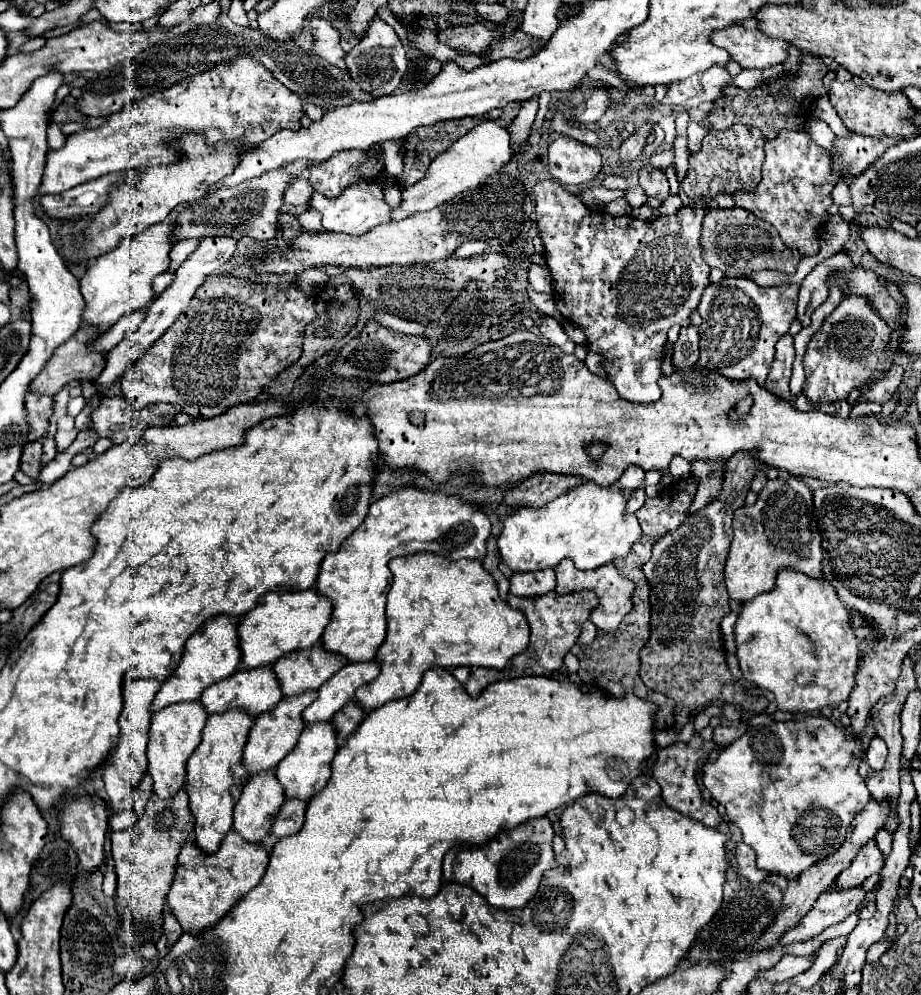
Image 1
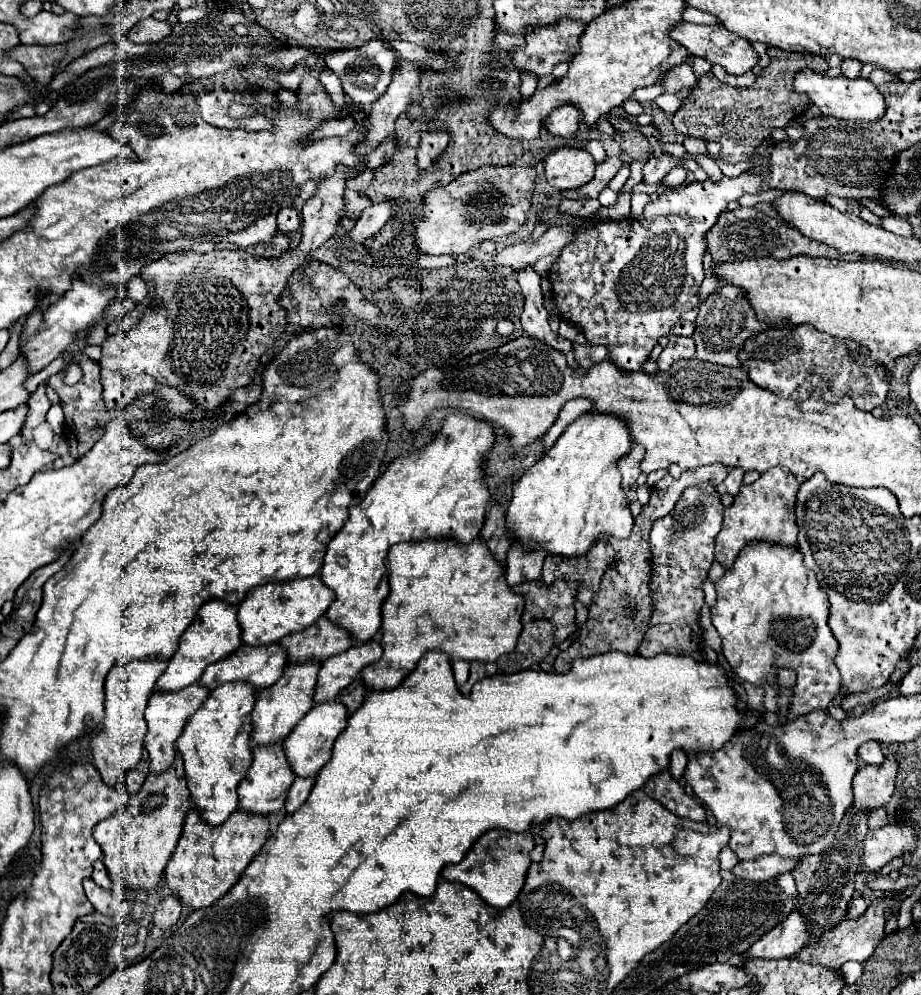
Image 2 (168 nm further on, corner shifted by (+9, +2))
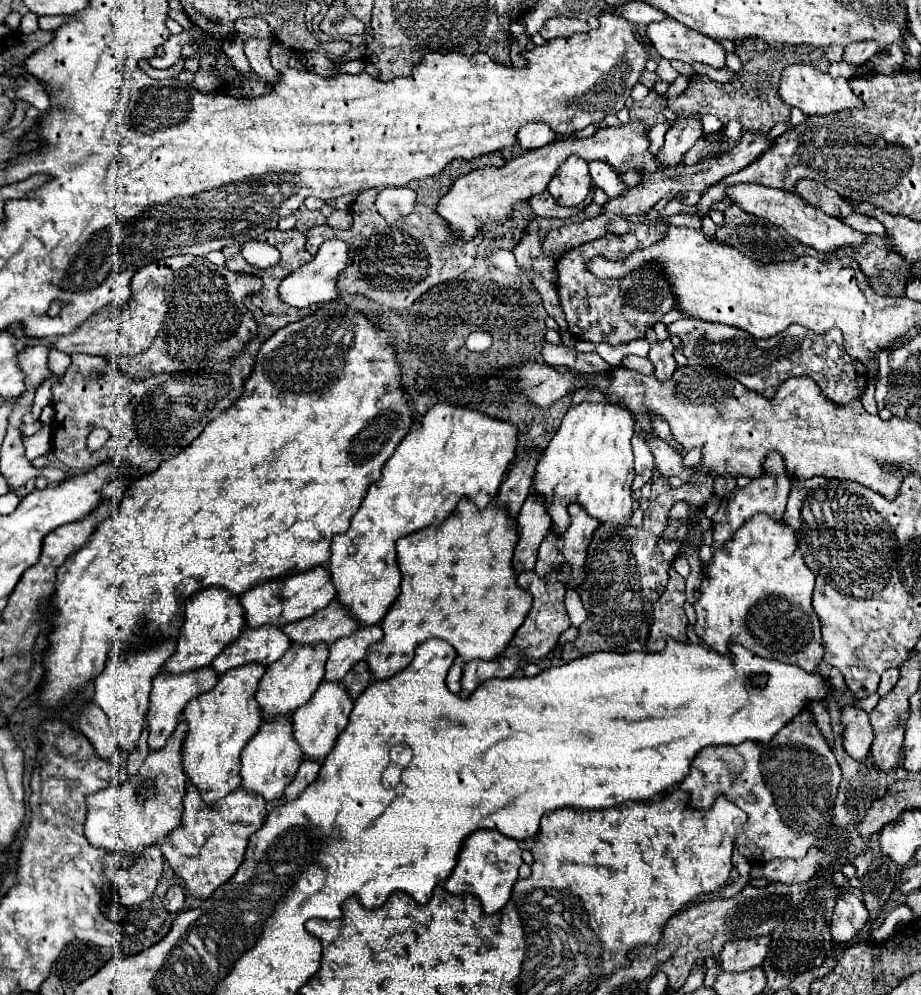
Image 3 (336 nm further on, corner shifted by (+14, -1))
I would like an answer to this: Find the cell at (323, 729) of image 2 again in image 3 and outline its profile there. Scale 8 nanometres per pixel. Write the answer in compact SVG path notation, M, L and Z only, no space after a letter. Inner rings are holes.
M325 681L321 683L311 703L301 707L301 711L293 715L293 737L303 751L303 759L321 761L333 751L337 737L347 727L351 709L353 709L353 699L349 699L349 693L339 683L325 683Z

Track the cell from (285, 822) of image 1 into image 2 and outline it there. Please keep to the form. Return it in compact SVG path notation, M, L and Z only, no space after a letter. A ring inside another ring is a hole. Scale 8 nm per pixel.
M306 778L306 780L294 780L290 792L288 792L288 800L286 800L286 810L288 814L292 814L300 804L304 804L304 800L308 798L310 790L314 786L314 778Z

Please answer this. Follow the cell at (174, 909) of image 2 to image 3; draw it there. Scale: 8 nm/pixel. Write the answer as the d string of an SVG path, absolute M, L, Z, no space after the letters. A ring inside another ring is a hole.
M179 885L169 887L163 900L164 907L169 913L177 914L183 907L186 900L185 890Z

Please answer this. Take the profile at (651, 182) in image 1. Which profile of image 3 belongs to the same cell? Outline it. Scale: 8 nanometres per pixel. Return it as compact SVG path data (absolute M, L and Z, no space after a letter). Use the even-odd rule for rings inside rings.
M677 119L665 135L665 145L659 149L657 159L661 169L677 167L683 155L693 147L693 143L703 135L701 123L695 119Z

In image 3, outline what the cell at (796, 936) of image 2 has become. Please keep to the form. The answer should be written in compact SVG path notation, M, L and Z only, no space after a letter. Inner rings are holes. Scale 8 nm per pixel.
M771 937L741 939L727 943L719 957L723 963L723 971L749 971L755 967L763 967L769 947L771 947Z

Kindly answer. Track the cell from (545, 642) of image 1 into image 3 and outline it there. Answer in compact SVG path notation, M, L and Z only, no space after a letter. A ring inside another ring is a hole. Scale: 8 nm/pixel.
M565 567L565 571L561 571L561 575L545 575L545 579L539 579L539 575L535 571L531 571L529 575L517 577L517 585L521 589L525 589L527 593L531 593L533 607L531 607L525 623L517 629L515 637L511 639L507 649L497 659L487 661L487 663L485 661L469 661L463 665L463 679L461 679L461 693L459 693L461 697L469 697L477 689L477 685L481 685L489 677L511 677L523 665L543 659L559 643L561 633L571 627L571 621L563 607L563 597L567 591L565 579L569 575L571 575L571 571L569 571L569 567Z

